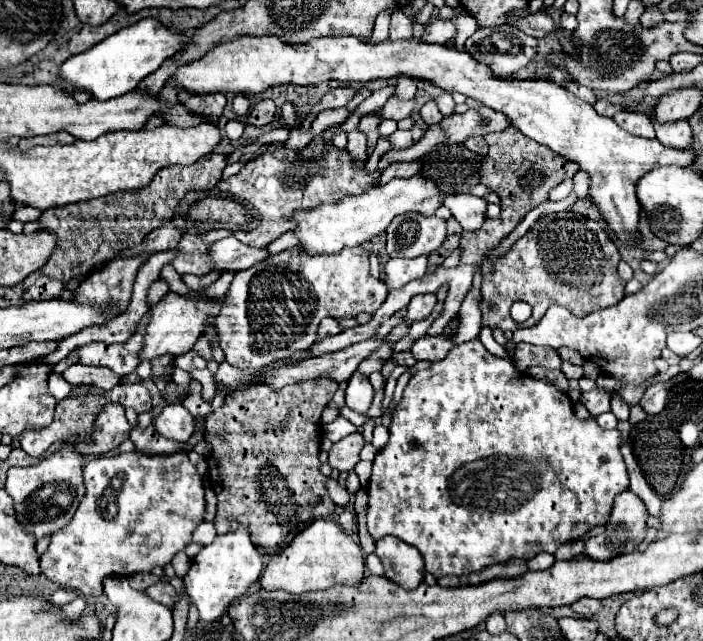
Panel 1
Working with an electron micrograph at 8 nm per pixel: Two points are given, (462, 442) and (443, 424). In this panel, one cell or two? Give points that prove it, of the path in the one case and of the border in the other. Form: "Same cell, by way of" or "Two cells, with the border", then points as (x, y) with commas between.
Same cell, by way of (459, 438)

